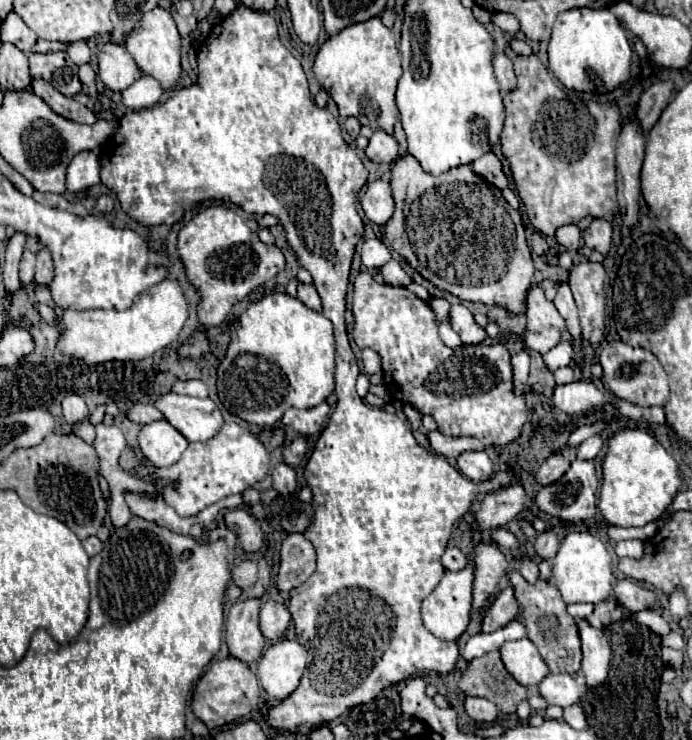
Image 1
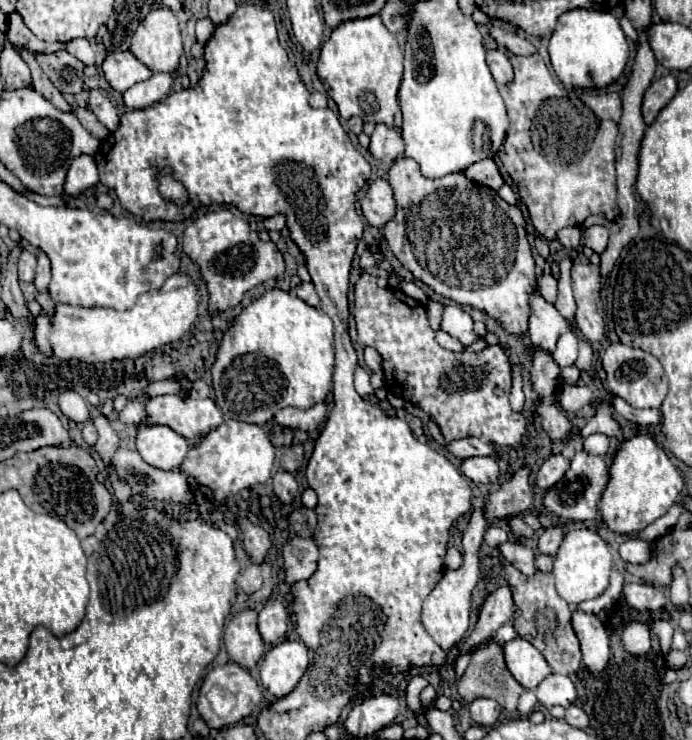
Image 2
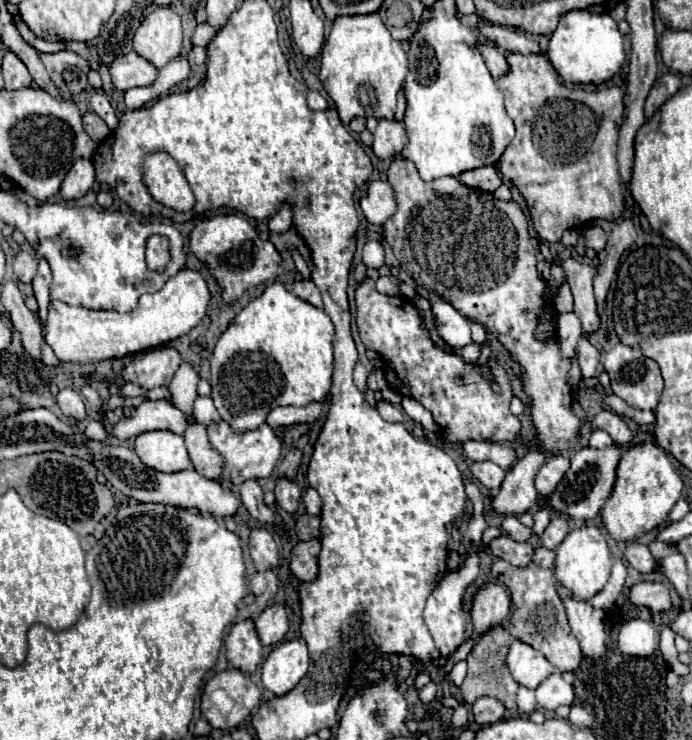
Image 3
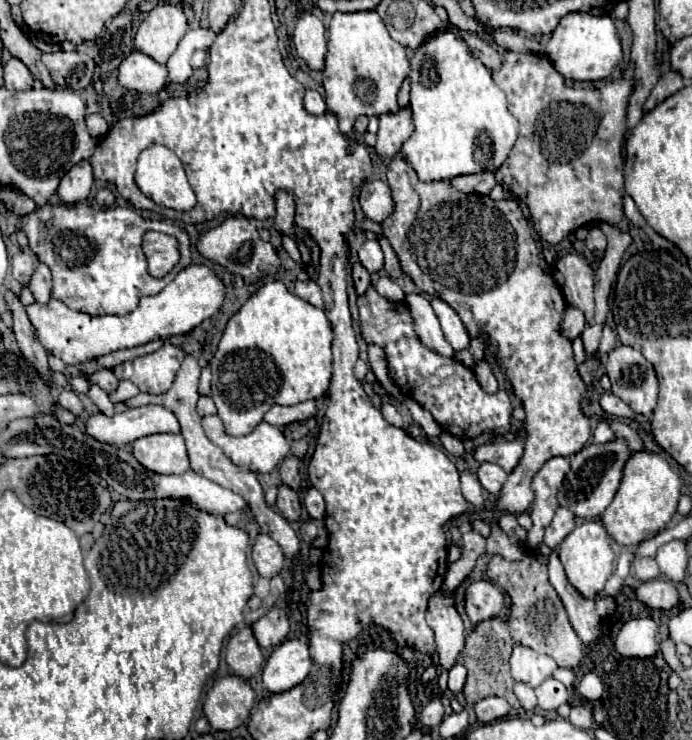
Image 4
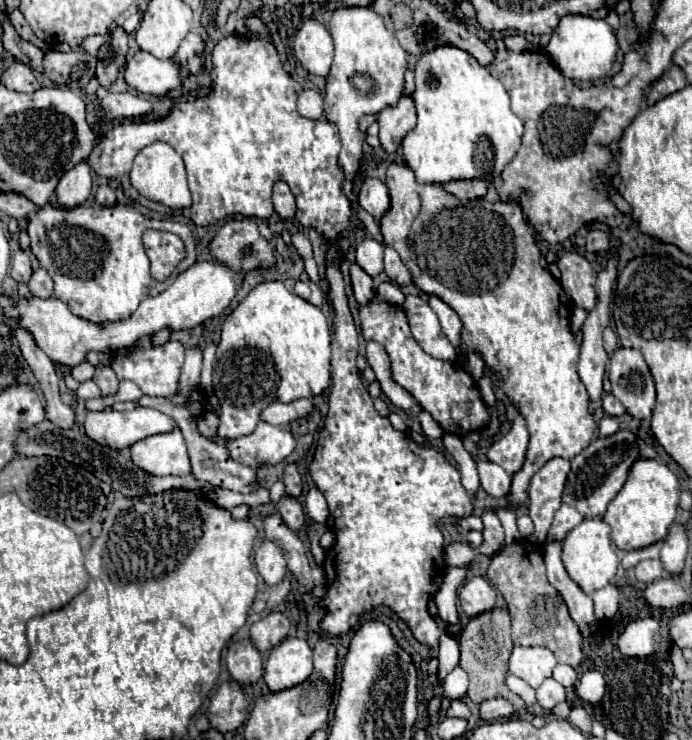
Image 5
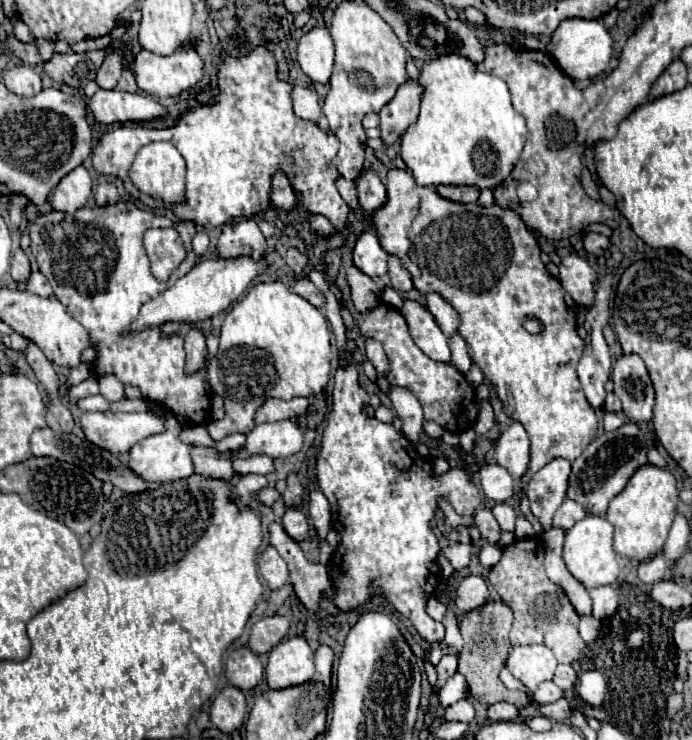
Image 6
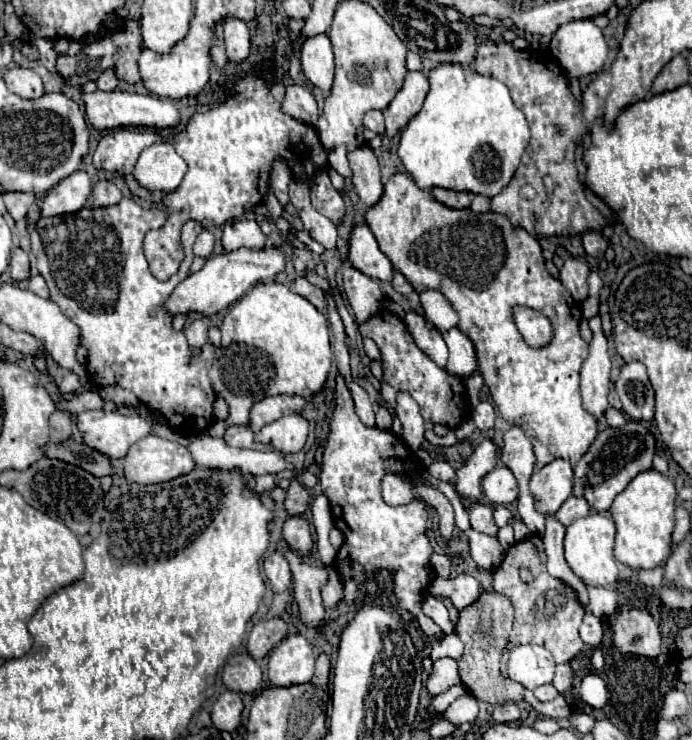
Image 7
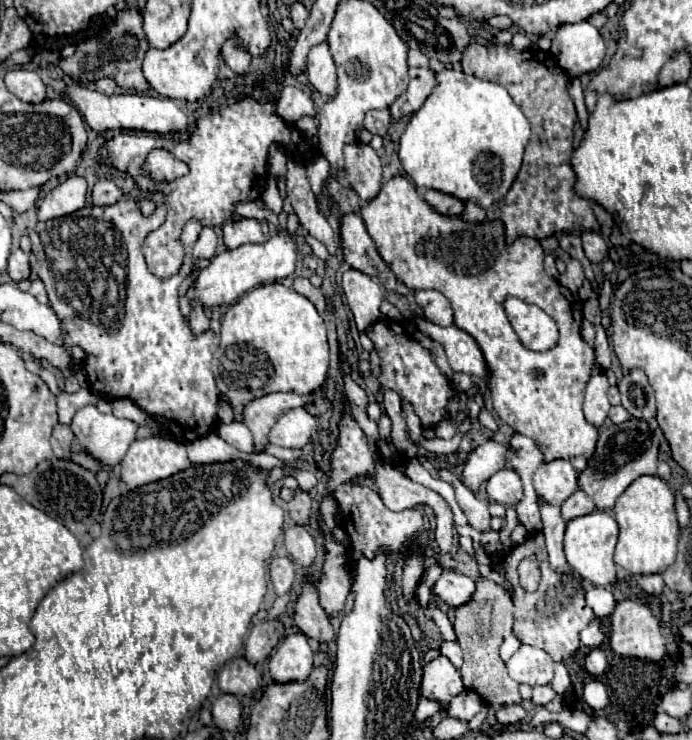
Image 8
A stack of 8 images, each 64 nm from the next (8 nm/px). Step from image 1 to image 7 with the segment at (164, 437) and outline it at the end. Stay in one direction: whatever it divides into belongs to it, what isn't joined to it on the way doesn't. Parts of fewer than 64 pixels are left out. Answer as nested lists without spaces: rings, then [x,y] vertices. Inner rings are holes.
[[[150,434],[128,450],[124,476],[134,484],[156,484],[184,476],[192,472],[194,466],[186,446]]]

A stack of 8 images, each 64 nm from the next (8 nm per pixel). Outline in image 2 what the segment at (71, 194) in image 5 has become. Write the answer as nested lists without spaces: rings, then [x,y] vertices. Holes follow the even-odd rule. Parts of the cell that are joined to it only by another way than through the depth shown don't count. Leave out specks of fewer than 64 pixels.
[[[82,154],[78,158],[72,160],[70,168],[68,168],[68,176],[66,176],[66,184],[64,184],[64,192],[66,194],[80,194],[86,188],[92,188],[98,182],[98,170],[96,170],[96,162],[92,156]]]

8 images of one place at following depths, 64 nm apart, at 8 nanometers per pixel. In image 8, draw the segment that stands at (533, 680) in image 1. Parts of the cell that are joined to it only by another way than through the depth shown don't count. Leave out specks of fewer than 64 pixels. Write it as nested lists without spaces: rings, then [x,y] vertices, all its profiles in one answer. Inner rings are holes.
[[[520,646],[506,662],[506,668],[516,682],[528,686],[550,684],[554,676],[554,660],[536,646]]]

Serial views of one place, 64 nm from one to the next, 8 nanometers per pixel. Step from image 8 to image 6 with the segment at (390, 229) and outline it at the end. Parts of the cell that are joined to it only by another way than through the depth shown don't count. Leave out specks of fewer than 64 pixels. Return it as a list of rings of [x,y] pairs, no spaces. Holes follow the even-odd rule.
[[[392,168],[388,172],[386,190],[388,202],[372,214],[380,246],[388,254],[396,254],[404,262],[404,266],[412,274],[414,286],[422,294],[438,292],[460,314],[462,324],[458,334],[464,338],[470,358],[494,384],[496,394],[504,404],[504,412],[510,418],[520,420],[530,436],[530,464],[526,474],[518,480],[516,488],[522,490],[544,464],[558,456],[570,462],[576,460],[584,446],[594,440],[598,430],[596,414],[588,404],[576,376],[576,364],[580,360],[580,352],[584,350],[584,340],[576,334],[578,306],[566,294],[560,280],[550,276],[550,272],[542,264],[538,242],[522,222],[520,214],[498,204],[484,208],[480,204],[460,204],[446,200],[436,192],[436,188],[418,186],[408,170],[398,168]],[[402,190],[412,190],[410,196],[416,196],[420,200],[416,214],[408,214],[408,204],[404,204]],[[528,318],[538,320],[542,324],[542,332],[530,334],[524,328],[524,322]]]

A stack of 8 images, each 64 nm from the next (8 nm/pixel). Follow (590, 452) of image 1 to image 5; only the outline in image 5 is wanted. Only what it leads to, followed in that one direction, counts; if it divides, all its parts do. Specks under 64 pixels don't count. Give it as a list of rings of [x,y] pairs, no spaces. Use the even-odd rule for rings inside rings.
[[[604,416],[604,418],[600,420],[600,424],[598,424],[598,436],[600,436],[600,438],[612,436],[612,434],[618,432],[618,430],[620,430],[620,424],[618,424],[618,420],[612,418],[612,416]]]

